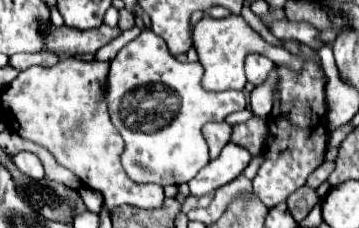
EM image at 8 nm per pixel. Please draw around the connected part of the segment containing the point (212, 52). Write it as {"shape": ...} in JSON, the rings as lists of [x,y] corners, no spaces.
{"shape":[[[204,16],[196,26],[194,26],[194,48],[198,52],[198,60],[204,66],[204,80],[202,86],[210,92],[222,92],[222,90],[244,90],[246,86],[246,76],[244,76],[244,56],[250,52],[264,54],[272,58],[276,66],[286,66],[288,70],[300,74],[304,70],[304,58],[298,58],[290,54],[288,50],[280,46],[268,44],[258,32],[254,32],[242,16],[228,16],[222,20]]]}

